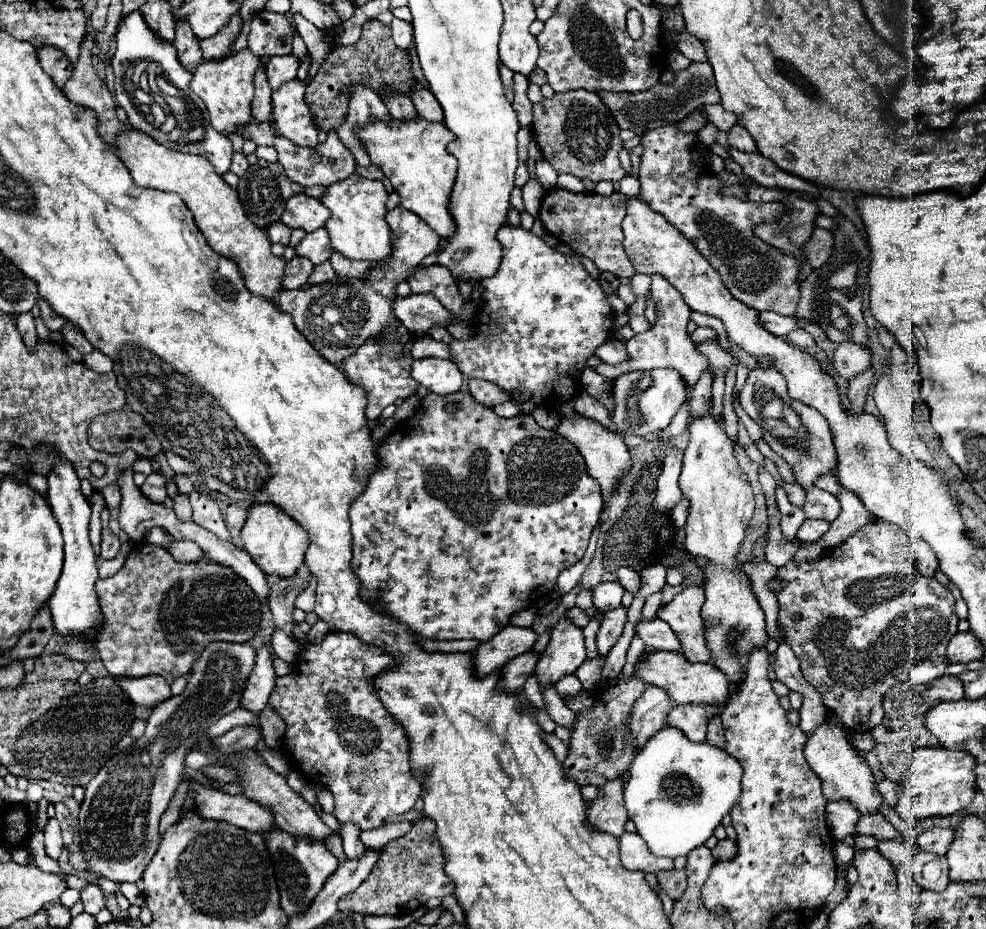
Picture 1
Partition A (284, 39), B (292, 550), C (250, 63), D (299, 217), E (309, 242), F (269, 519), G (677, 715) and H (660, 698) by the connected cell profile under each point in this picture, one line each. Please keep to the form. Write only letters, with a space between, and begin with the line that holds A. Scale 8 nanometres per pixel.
A
B F
C
D
E
G
H

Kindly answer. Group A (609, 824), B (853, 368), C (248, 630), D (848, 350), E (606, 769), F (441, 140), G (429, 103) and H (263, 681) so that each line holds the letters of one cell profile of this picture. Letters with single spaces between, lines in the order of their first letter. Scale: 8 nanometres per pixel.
A
B D
C
E
F
G
H

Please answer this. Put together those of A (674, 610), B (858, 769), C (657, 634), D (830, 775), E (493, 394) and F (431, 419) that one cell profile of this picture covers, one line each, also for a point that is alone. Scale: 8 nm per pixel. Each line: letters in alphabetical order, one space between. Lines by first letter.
A
B D
C
E
F

